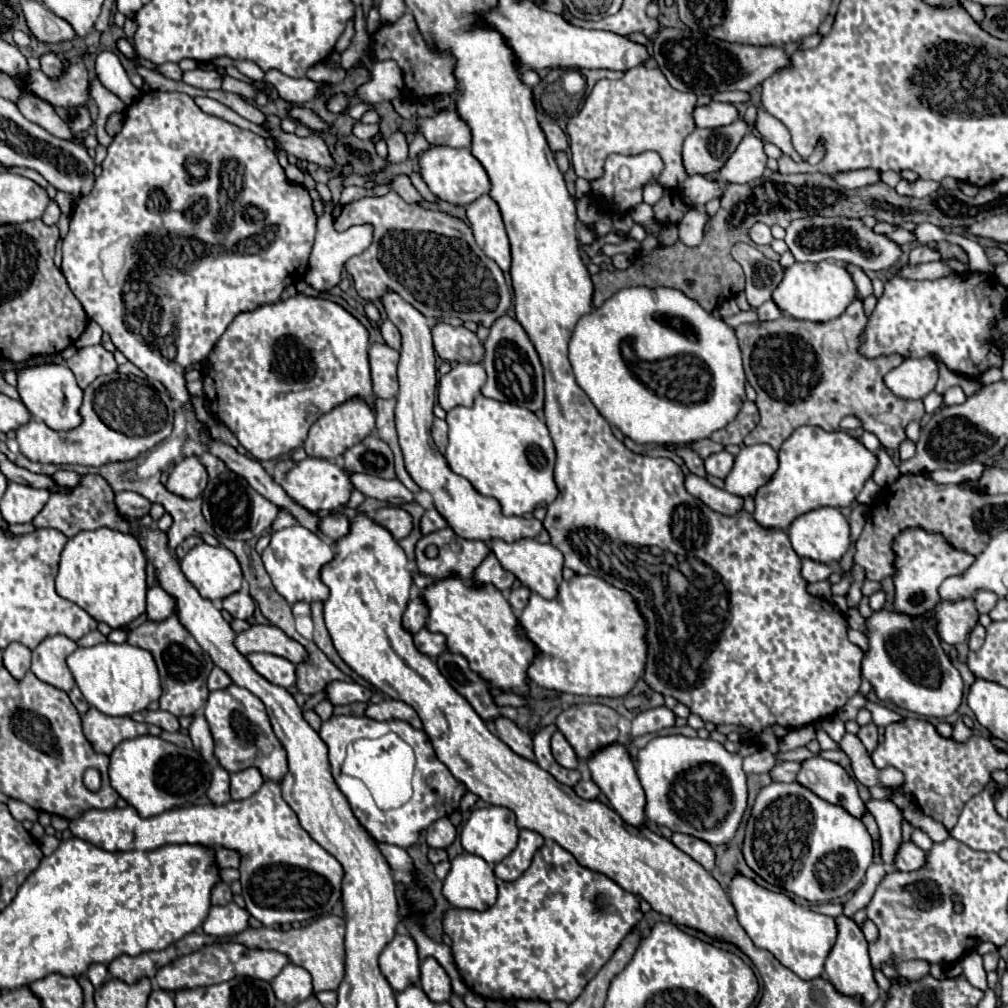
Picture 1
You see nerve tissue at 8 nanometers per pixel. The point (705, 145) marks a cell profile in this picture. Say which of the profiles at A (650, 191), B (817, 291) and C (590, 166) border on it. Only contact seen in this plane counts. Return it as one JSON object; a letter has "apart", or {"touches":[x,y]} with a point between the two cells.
{"A":"apart","B":"apart","C":{"touches":[681,153]}}

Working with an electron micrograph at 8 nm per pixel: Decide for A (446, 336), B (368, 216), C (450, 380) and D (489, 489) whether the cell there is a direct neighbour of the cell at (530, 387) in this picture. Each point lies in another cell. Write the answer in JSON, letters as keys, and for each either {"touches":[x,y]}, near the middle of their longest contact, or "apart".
{"A":{"touches":[484,352]},"B":{"touches":[497,319]},"C":{"touches":[484,383]},"D":{"touches":[508,402]}}

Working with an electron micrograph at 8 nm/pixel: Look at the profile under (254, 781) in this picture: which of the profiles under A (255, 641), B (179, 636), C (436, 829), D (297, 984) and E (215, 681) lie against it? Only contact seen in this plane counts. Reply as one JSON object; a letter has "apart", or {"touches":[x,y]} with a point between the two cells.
{"A":"apart","B":"apart","C":"apart","D":"apart","E":"apart"}

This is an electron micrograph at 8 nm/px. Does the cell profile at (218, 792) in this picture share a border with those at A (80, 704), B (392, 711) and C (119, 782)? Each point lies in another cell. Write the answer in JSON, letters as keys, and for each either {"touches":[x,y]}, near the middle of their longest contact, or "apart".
{"A":"apart","B":"apart","C":{"touches":[211,779]}}

